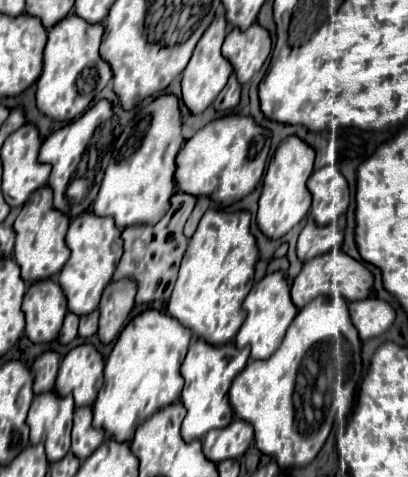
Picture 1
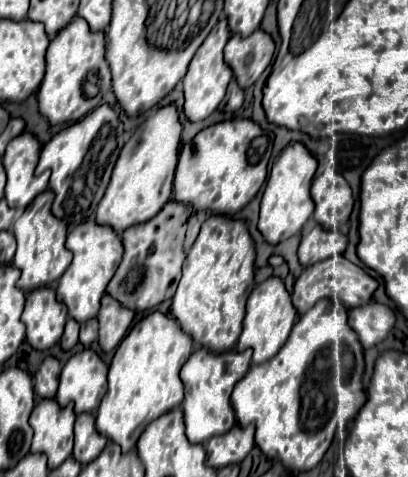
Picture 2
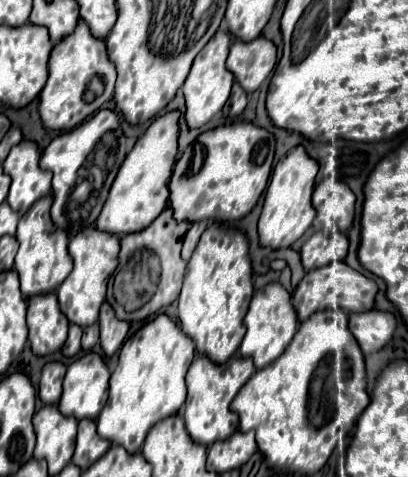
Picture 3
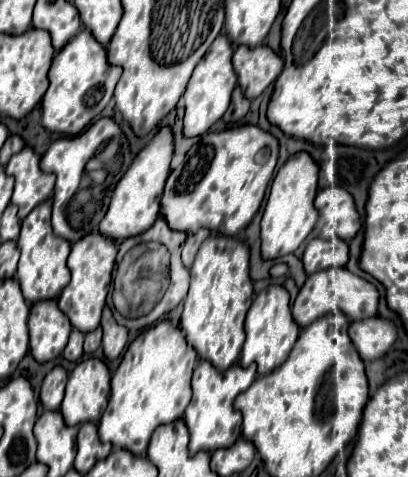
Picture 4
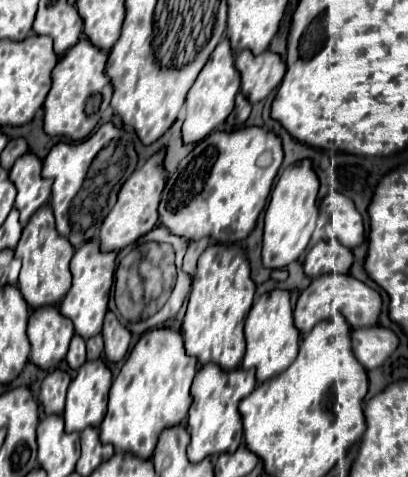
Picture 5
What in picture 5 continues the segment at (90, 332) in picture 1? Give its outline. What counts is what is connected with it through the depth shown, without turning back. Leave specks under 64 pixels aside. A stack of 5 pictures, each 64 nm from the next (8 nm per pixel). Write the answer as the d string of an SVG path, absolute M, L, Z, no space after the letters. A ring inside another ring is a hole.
M98 334L90 340L86 340L86 346L88 346L88 360L98 360L102 356L102 350L104 350L104 340Z

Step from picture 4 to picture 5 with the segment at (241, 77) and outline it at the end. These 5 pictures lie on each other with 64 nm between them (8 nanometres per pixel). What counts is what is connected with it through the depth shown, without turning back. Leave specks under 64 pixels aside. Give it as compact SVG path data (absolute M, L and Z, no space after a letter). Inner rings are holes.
M244 50L236 58L236 70L242 80L242 94L250 104L256 104L282 82L286 64L278 54L264 52L260 56L254 56L252 52Z

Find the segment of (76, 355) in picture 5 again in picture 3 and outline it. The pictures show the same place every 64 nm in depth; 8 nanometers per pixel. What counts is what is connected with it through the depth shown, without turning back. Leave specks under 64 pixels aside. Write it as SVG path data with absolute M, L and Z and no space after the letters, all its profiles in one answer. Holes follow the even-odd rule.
M70 324L70 332L68 332L68 340L62 348L64 356L76 356L80 352L80 338L82 338L82 328L76 324Z

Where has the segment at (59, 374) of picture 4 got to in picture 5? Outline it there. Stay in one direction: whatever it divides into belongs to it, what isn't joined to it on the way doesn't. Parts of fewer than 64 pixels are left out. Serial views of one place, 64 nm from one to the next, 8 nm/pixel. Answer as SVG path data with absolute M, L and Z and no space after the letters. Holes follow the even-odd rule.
M54 370L46 376L40 390L40 402L46 414L62 414L66 404L66 390L70 384L70 376L62 370Z

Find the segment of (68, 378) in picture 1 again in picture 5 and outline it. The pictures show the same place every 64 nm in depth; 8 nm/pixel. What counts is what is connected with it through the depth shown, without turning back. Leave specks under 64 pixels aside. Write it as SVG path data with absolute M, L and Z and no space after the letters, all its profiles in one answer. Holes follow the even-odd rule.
M102 360L86 362L68 388L66 410L62 414L68 432L82 432L88 426L98 428L108 406L112 372Z

